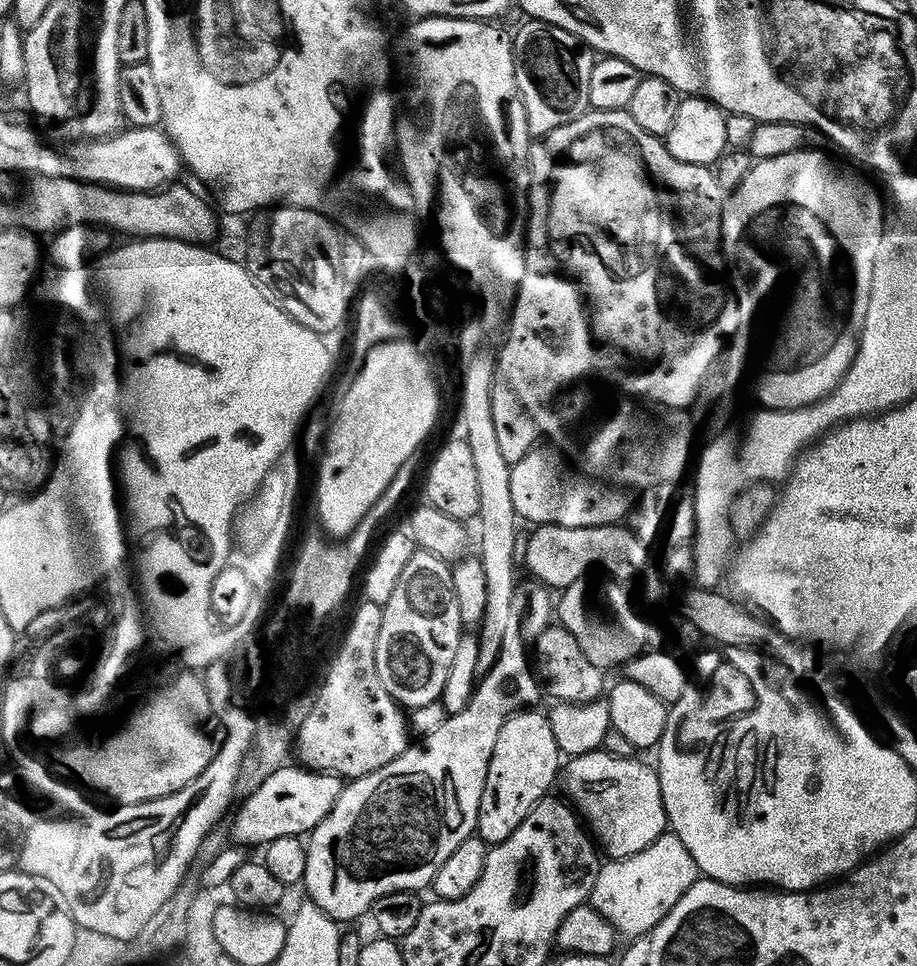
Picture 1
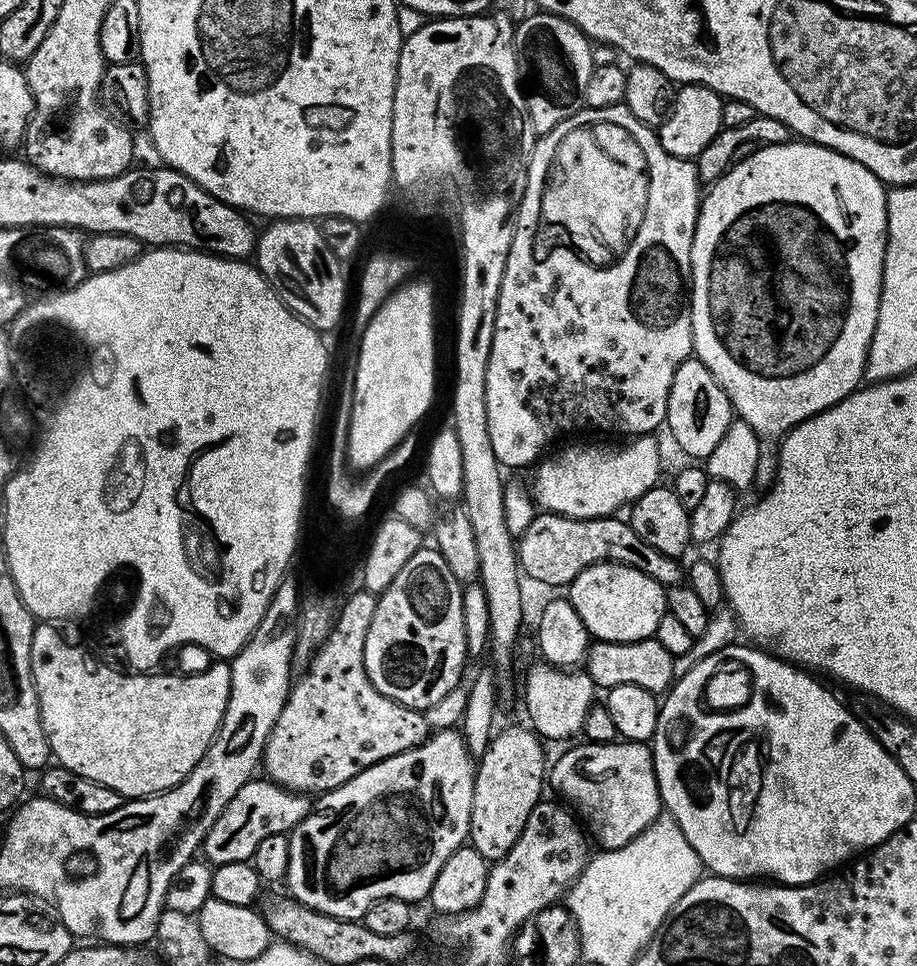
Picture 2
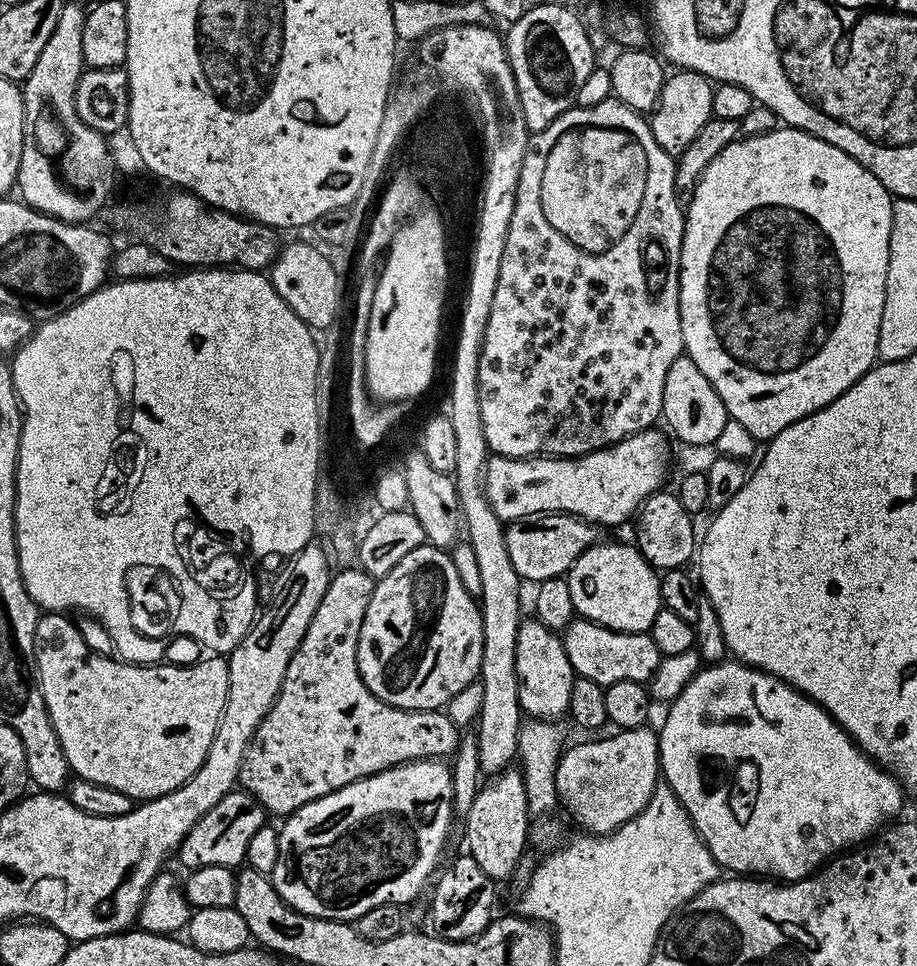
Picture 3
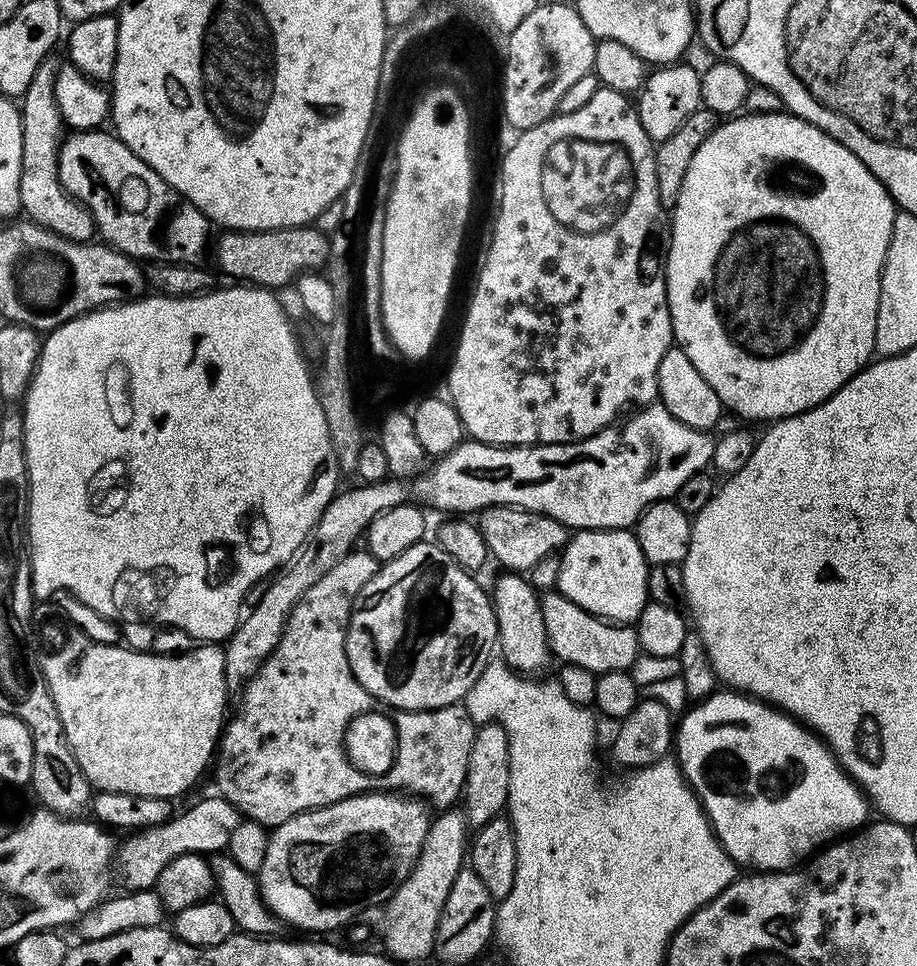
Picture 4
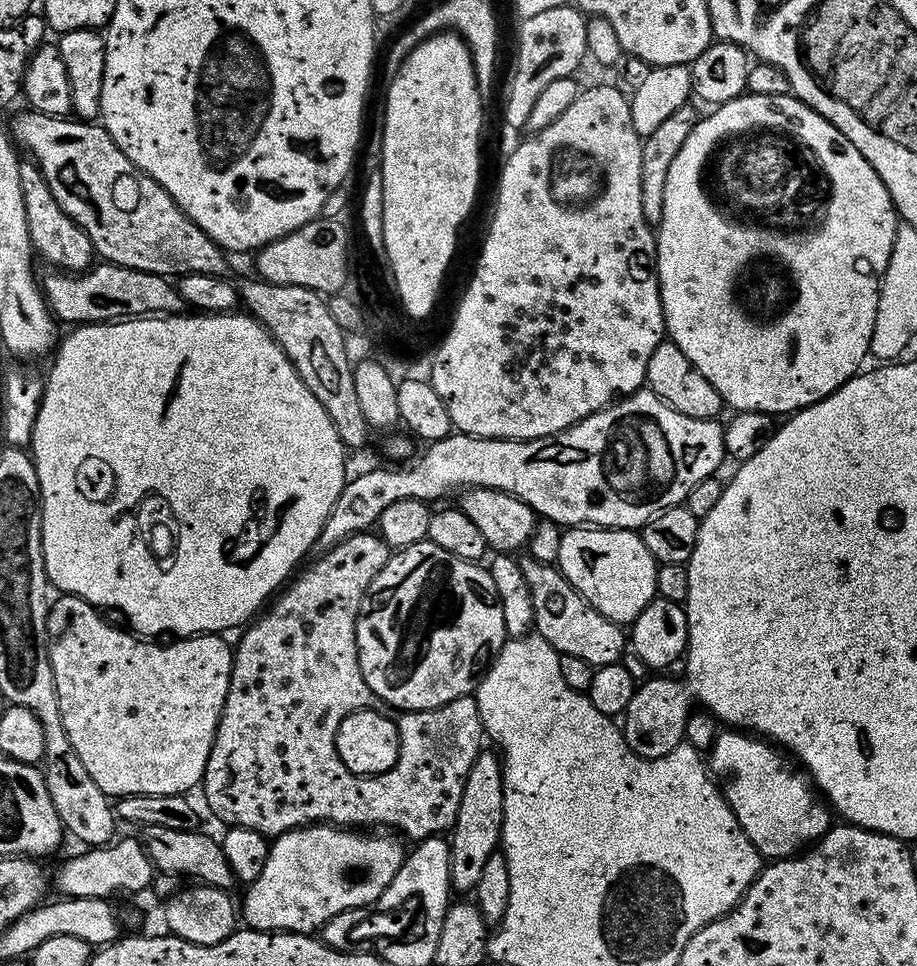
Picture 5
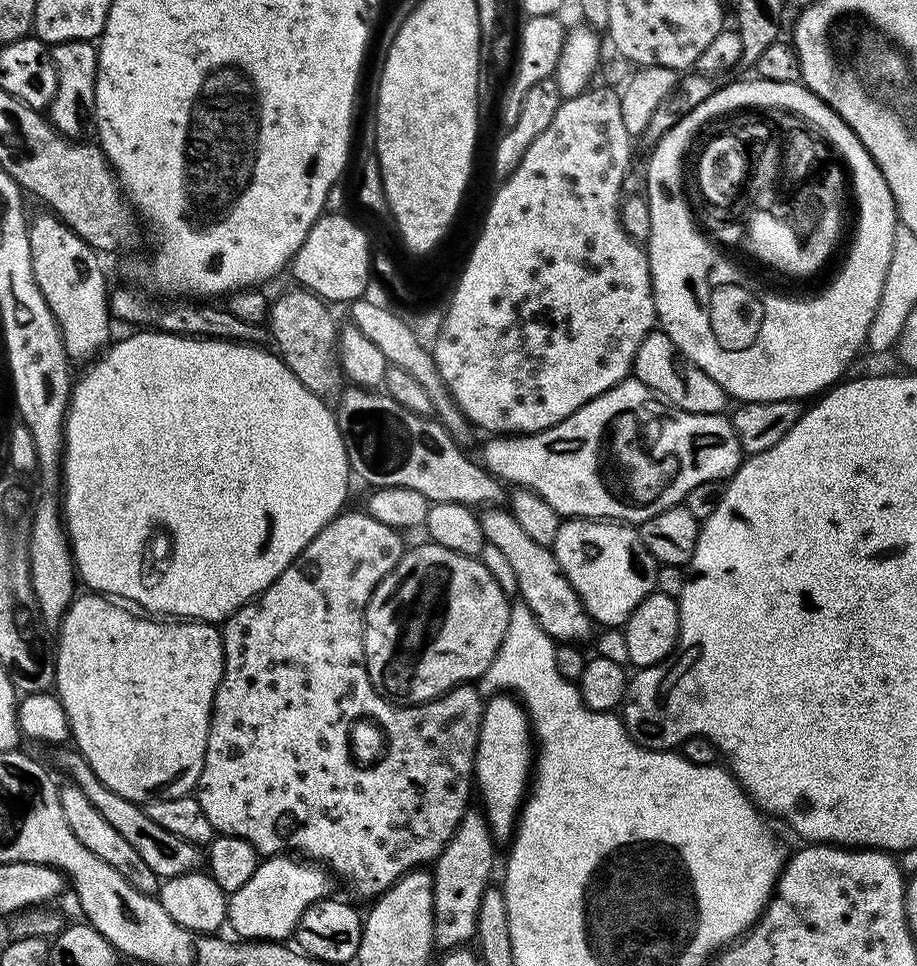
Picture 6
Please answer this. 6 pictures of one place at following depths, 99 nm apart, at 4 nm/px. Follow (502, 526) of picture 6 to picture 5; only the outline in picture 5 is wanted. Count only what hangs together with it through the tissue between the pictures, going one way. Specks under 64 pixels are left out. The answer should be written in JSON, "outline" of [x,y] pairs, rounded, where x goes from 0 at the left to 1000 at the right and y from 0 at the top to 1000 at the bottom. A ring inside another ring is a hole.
{"outline":[[[575,573],[566,577],[567,589],[574,598],[574,607],[578,607],[578,623],[580,624],[580,640],[582,643],[583,657],[595,660],[600,669],[610,675],[612,679],[626,677],[626,681],[635,681],[635,685],[643,685],[648,689],[656,687],[670,687],[677,682],[676,679],[683,675],[683,654],[677,647],[671,646],[668,642],[663,642],[626,607],[612,594],[606,584],[592,584],[581,576]]]}

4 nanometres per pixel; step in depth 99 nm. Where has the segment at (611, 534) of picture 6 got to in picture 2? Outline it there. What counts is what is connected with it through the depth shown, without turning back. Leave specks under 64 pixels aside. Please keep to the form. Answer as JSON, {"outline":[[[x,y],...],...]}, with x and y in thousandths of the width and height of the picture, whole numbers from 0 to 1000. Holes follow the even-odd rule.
{"outline":[[[649,584],[635,590],[635,594],[618,606],[617,620],[630,631],[630,640],[635,640],[642,659],[661,665],[686,667],[712,661],[718,644],[722,644],[728,633],[725,606],[682,584]]]}

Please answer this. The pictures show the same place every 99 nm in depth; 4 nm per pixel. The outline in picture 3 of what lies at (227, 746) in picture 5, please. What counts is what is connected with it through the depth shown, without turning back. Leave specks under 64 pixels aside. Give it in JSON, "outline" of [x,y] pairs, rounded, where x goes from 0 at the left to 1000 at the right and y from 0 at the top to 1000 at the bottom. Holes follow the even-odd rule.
{"outline":[[[391,586],[368,591],[358,601],[356,615],[351,619],[351,623],[347,623],[347,631],[342,631],[342,640],[338,640],[338,648],[334,652],[325,673],[321,673],[321,677],[316,681],[316,689],[312,689],[312,702],[308,702],[308,710],[303,714],[301,725],[297,728],[297,734],[286,743],[286,747],[279,754],[277,764],[270,770],[266,788],[262,794],[261,815],[265,819],[272,820],[274,824],[278,824],[280,830],[288,836],[289,842],[297,844],[298,841],[299,844],[305,845],[304,847],[313,847],[329,834],[334,834],[373,814],[419,799],[423,795],[433,795],[435,791],[445,791],[448,787],[492,784],[496,780],[497,773],[502,771],[503,755],[490,743],[487,736],[454,737],[449,733],[431,733],[427,729],[422,729],[420,725],[413,725],[399,710],[399,706],[390,694],[388,674],[390,673],[390,656],[395,652],[395,644],[399,640],[399,627],[403,627],[403,619],[409,610],[410,600],[408,597]]]}

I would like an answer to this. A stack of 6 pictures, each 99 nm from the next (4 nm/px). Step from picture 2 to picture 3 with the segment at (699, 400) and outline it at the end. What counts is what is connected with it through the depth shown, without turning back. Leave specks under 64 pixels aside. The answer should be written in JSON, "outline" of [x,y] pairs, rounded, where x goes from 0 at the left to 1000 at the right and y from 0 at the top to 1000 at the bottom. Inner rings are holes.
{"outline":[[[749,366],[739,370],[735,379],[726,383],[722,420],[724,421],[722,435],[723,438],[728,438],[727,446],[734,452],[737,450],[746,460],[780,461],[783,449],[787,449],[787,441],[792,441],[796,433],[787,412],[783,412],[779,400],[770,395],[770,387],[766,387],[766,383],[757,379],[757,375]]]}

